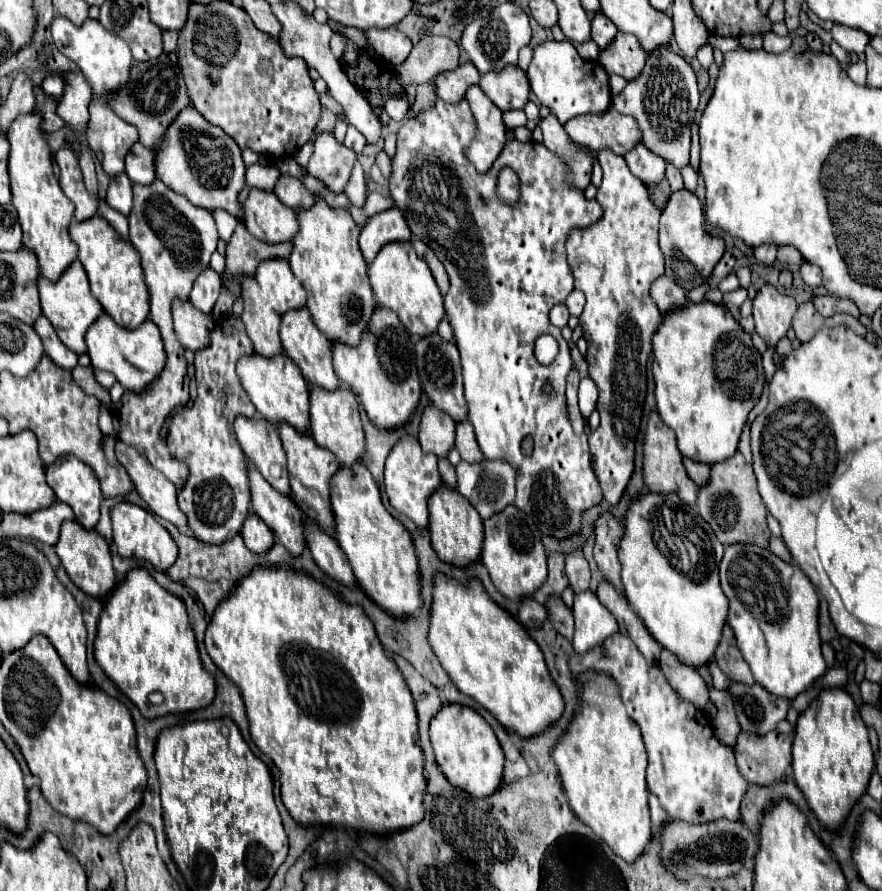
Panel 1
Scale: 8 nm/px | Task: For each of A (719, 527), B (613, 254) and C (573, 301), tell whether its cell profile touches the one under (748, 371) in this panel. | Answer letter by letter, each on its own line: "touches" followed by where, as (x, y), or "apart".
A: touches (724, 459)
B: touches (654, 333)
C: apart

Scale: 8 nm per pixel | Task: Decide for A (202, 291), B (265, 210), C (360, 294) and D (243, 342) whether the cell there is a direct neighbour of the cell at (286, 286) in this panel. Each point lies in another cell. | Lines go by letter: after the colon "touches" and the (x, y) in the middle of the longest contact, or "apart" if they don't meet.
A: apart
B: apart
C: touches (298, 281)
D: apart

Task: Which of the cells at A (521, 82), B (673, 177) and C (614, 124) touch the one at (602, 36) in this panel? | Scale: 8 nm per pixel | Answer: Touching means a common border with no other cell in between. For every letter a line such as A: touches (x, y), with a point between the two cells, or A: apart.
A: apart
B: apart
C: apart

